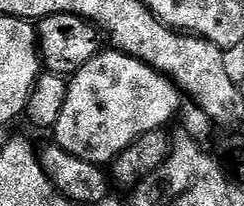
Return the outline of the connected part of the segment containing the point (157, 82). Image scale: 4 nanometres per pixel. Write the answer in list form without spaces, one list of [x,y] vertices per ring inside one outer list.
[[[103,50],[88,65],[84,65],[69,80],[68,101],[64,101],[64,110],[60,113],[60,121],[56,121],[52,132],[53,142],[63,147],[72,157],[80,157],[89,163],[109,165],[114,158],[132,141],[144,137],[144,133],[161,131],[174,119],[174,114],[182,107],[183,92],[173,79],[162,75],[146,63],[125,55],[123,51]]]

